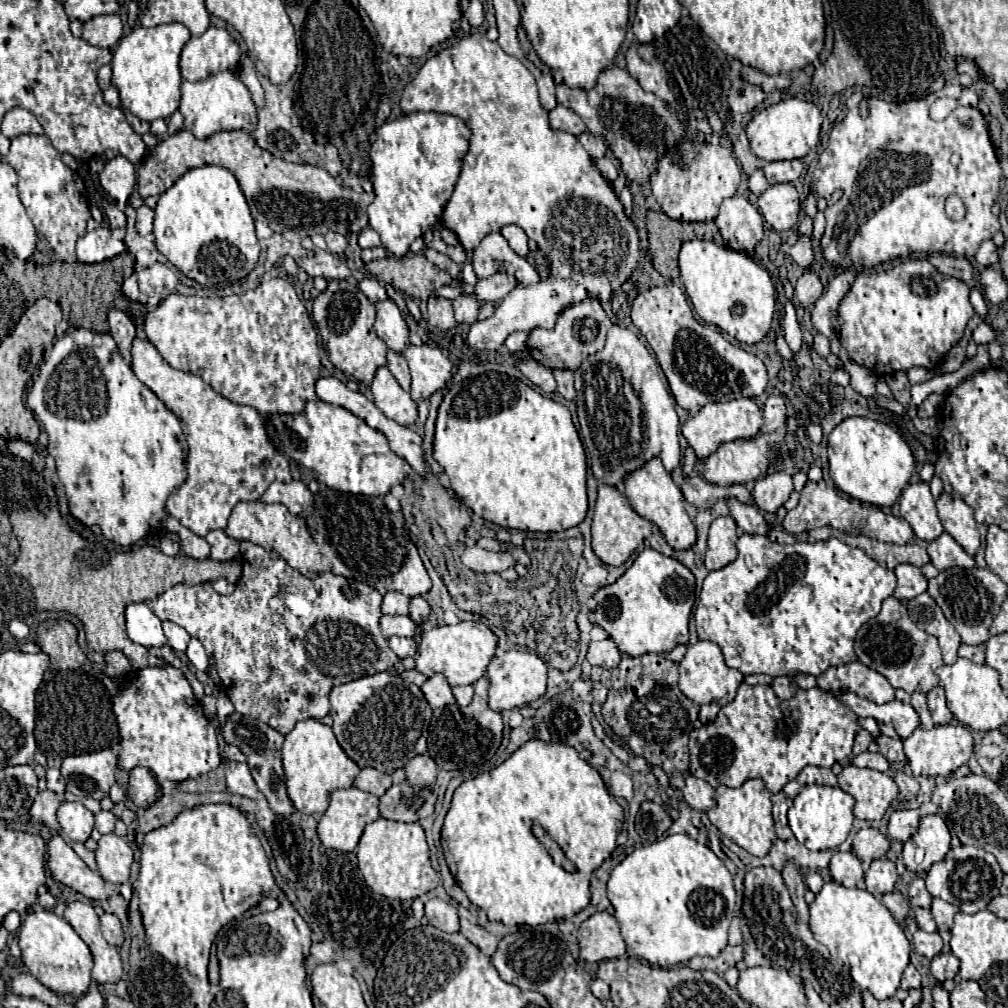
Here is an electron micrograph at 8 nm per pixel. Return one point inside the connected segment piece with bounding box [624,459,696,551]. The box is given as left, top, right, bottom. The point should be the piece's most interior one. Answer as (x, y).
(653, 495)

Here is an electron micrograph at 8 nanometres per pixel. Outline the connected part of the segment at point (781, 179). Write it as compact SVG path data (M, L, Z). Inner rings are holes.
M792 159L792 161L772 161L764 167L764 175L768 179L770 185L776 183L792 183L794 179L798 179L802 175L804 167L800 163L800 159Z

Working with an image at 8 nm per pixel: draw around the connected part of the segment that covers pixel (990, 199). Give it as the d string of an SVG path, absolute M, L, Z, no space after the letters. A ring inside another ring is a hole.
M946 83L942 91L930 93L922 99L900 103L868 99L870 115L866 119L862 119L858 111L862 93L854 93L846 101L848 115L844 117L844 121L832 127L828 147L820 155L820 161L810 175L812 191L816 191L816 195L824 199L830 199L836 189L844 191L844 197L836 205L828 205L824 211L826 231L822 235L822 255L828 263L832 263L834 267L874 269L880 267L880 263L892 261L896 257L908 257L910 253L948 253L970 259L976 255L982 241L992 239L992 235L1000 231L998 217L990 211L990 207L1000 195L1002 169L988 135L986 119L978 109L962 105L958 105L944 121L934 121L928 113L934 99L958 99L960 93L962 87L958 83ZM948 195L964 197L964 203L968 207L964 221L952 221L946 217L944 201L948 199Z

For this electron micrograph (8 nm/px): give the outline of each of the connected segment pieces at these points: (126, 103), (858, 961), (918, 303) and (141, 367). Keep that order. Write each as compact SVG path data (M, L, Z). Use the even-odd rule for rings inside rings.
M168 23L156 27L136 27L120 39L112 59L112 85L120 93L122 107L142 121L170 117L180 103L180 51L190 39L190 31L182 23Z
M834 881L824 883L822 891L816 895L816 901L810 905L810 931L814 933L818 943L830 949L830 955L836 961L846 961L850 965L852 979L862 989L870 991L876 999L890 999L898 991L902 973L910 961L910 941L906 939L902 927L894 921L892 913L874 895L858 887L846 889L844 885L838 885Z
M908 259L890 269L860 273L838 305L840 343L850 359L874 375L908 371L910 367L936 369L932 359L944 355L962 337L966 323L974 315L970 287L942 275L926 259Z
M134 339L132 345L132 363L130 363L134 375L152 391L156 397L180 419L186 441L188 441L188 455L186 455L186 481L172 491L172 495L166 501L168 515L176 517L184 527L194 531L196 535L204 537L212 529L224 529L230 517L232 507L238 501L256 501L272 481L284 481L290 483L290 465L284 455L280 455L272 443L268 443L268 435L264 431L264 419L260 419L260 413L248 405L232 403L230 399L216 393L202 377L194 373L184 373L174 367L170 367L164 357L156 351L156 347L148 339Z

